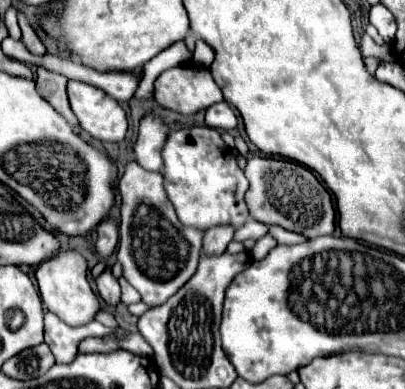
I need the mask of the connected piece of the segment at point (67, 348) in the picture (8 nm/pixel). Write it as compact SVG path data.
M47 309L43 311L43 319L45 319L45 343L51 347L57 363L69 363L77 355L77 345L83 339L91 335L107 335L113 331L97 321L83 327L69 327Z

